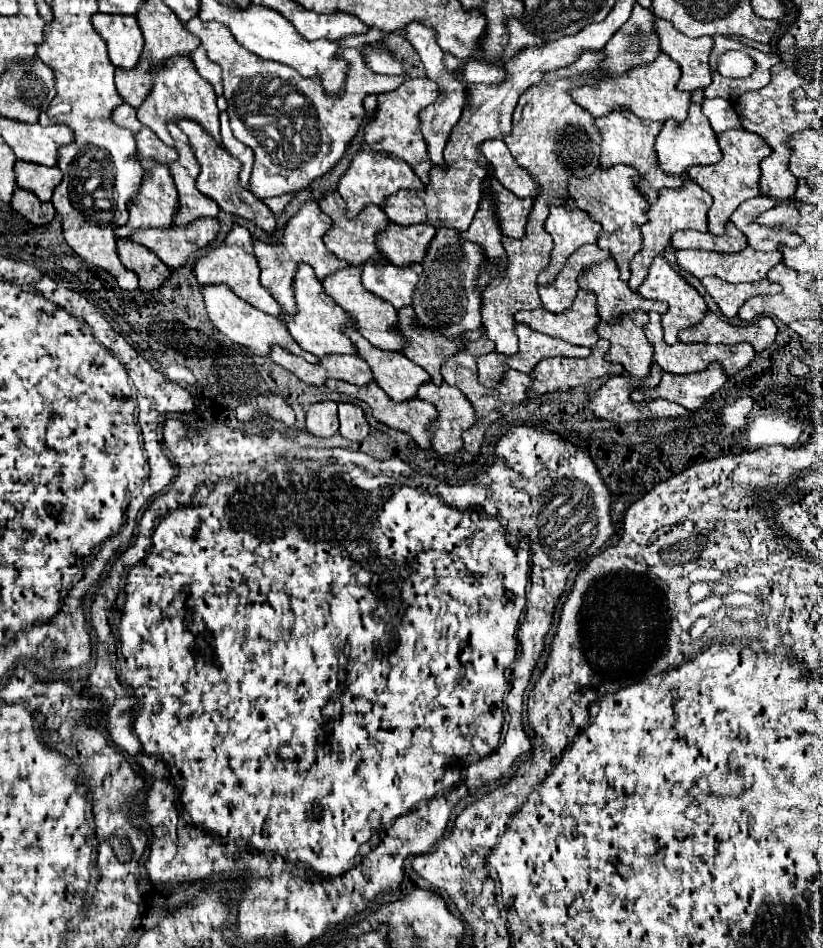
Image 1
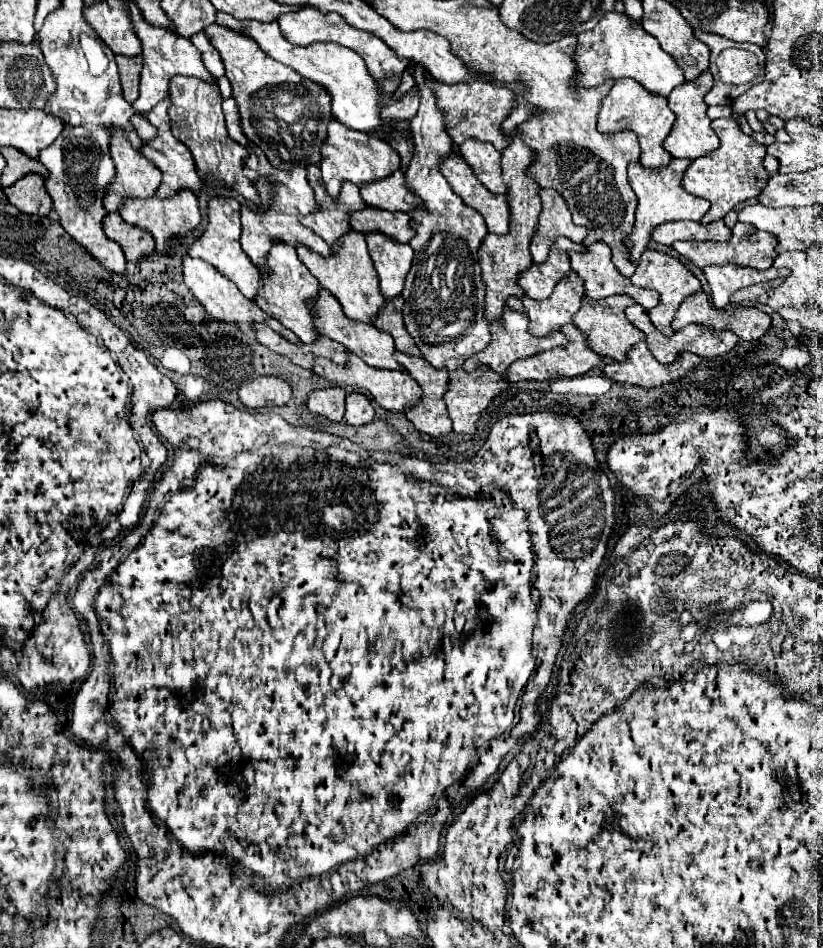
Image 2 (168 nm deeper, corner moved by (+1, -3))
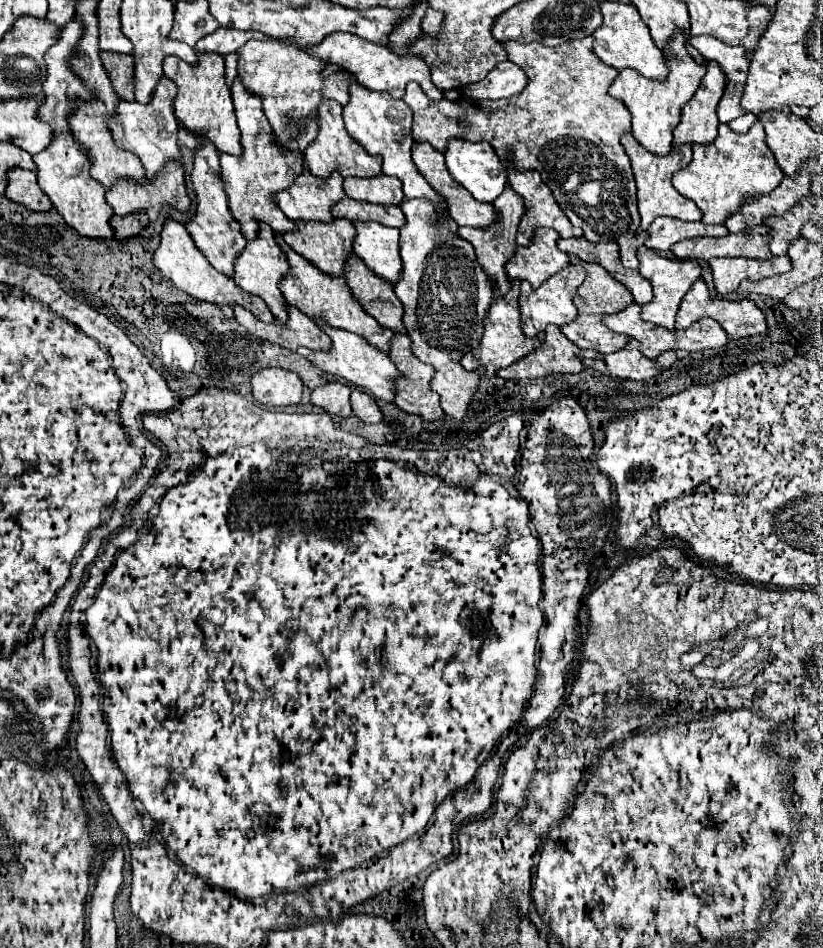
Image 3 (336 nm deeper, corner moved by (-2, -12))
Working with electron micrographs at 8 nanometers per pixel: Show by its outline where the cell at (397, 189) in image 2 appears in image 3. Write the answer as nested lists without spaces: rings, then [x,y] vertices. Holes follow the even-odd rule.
[[[383,173],[377,177],[347,177],[343,179],[343,189],[351,199],[357,201],[381,205],[399,205],[403,201],[401,181]]]

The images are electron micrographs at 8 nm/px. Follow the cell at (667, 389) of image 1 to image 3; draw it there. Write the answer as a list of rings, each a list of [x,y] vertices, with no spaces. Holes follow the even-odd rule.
[[[629,339],[623,349],[603,355],[601,363],[597,363],[597,359],[585,359],[585,357],[579,357],[579,359],[583,361],[585,367],[599,369],[611,377],[649,381],[659,371],[669,369],[677,361],[677,355],[673,351],[663,351],[655,359],[649,359],[639,351],[639,343],[635,339]]]

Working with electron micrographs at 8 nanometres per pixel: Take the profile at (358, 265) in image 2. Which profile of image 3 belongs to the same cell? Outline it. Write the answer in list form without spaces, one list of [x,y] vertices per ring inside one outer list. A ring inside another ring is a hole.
[[[333,219],[329,223],[321,223],[321,221],[293,221],[293,225],[297,227],[295,231],[285,231],[283,233],[283,239],[287,241],[287,245],[291,245],[295,251],[299,251],[299,255],[311,259],[311,263],[315,263],[325,273],[343,275],[343,261],[347,261],[347,255],[353,249],[351,241],[355,239],[353,223],[349,219]]]

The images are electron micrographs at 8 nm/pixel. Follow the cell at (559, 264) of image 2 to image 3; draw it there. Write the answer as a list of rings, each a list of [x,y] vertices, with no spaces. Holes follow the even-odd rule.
[[[547,227],[533,231],[531,243],[527,247],[517,245],[515,255],[507,261],[509,279],[527,279],[533,287],[539,287],[551,273],[569,265],[569,257],[557,247],[557,233]]]

